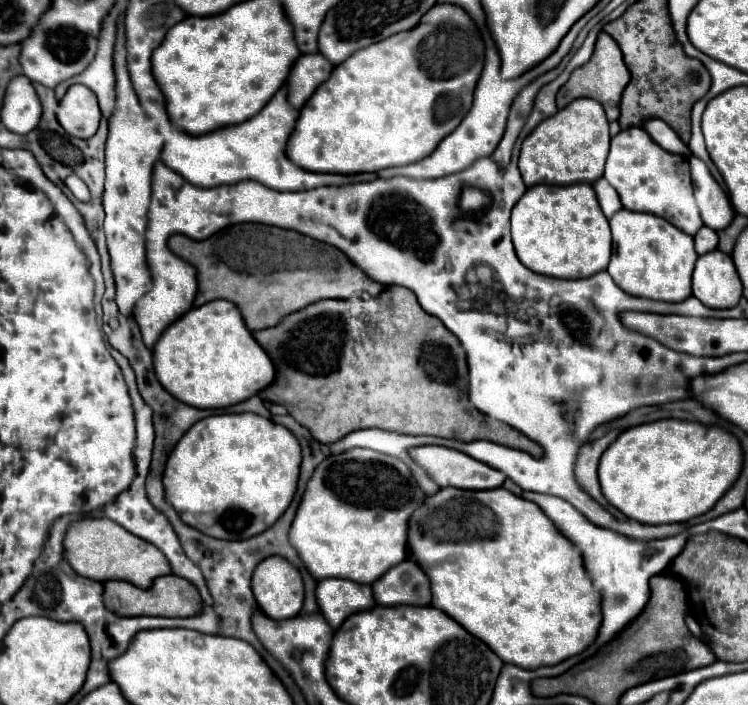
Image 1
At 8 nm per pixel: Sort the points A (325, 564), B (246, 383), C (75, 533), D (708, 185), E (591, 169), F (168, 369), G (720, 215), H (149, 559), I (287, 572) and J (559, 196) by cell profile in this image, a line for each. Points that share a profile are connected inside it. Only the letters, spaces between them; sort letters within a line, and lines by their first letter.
A
B F
C H
D G
E
I
J

